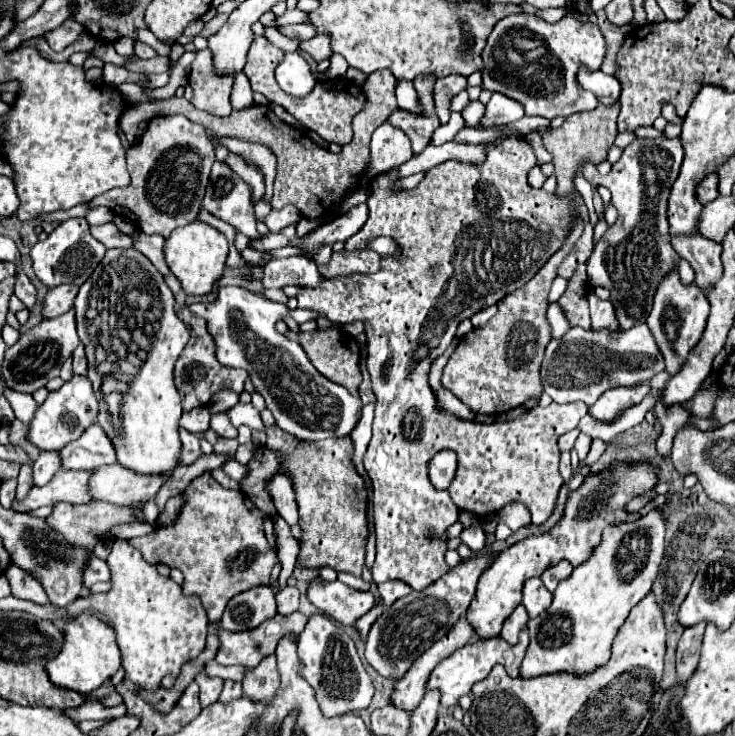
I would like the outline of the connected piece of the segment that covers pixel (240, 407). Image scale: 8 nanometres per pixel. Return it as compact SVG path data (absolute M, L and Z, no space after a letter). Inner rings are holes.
M236 404L232 410L226 412L230 422L238 428L238 426L250 426L250 428L256 428L256 430L262 430L264 432L264 424L260 420L260 412L252 406L252 404Z

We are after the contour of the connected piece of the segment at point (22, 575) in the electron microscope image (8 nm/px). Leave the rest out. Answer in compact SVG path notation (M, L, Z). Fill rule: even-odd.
M10 564L10 568L4 572L4 576L8 578L8 582L12 586L12 596L30 600L34 604L48 604L48 596L44 592L42 584L36 578L32 578L30 574L26 574L22 568L18 568L16 564Z

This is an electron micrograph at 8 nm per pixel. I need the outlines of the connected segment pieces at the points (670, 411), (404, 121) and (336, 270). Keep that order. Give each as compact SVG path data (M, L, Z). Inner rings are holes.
M660 400L656 402L656 416L660 418L660 424L662 424L662 434L660 434L660 442L658 442L658 454L662 458L666 458L670 454L672 438L680 428L693 425L702 431L715 429L714 422L711 419L691 416L682 406L664 408L664 404Z
M420 76L414 82L414 86L420 94L420 104L424 106L424 114L414 116L414 114L408 114L404 110L396 110L390 116L390 122L396 128L402 128L404 134L410 138L414 152L422 152L424 146L428 146L432 132L438 128L438 116L434 112L434 100L432 100L432 94L430 94L434 82L436 82L436 78L432 78L432 76L426 76L426 78Z
M344 250L344 252L332 252L332 260L324 266L318 266L320 274L324 278L334 278L340 274L352 274L352 272L378 272L381 256L377 252L370 250ZM370 256L372 256L372 264L370 264Z

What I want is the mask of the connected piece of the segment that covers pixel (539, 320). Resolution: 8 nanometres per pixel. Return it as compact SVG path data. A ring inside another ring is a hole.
M576 220L572 224L566 244L548 260L548 266L544 266L544 270L540 270L524 288L502 298L502 302L498 302L498 312L490 318L486 326L470 330L458 342L454 354L444 368L442 386L446 386L446 390L452 390L452 394L456 394L472 412L498 416L542 394L540 362L544 356L544 348L550 342L546 298L550 284L556 278L558 264L568 256L580 232L582 222Z

